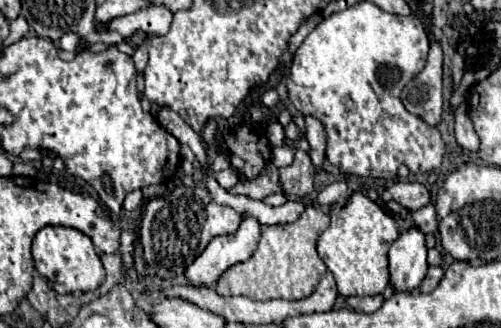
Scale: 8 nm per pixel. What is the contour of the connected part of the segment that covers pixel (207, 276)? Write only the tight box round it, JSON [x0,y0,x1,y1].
[186,216,262,286]

